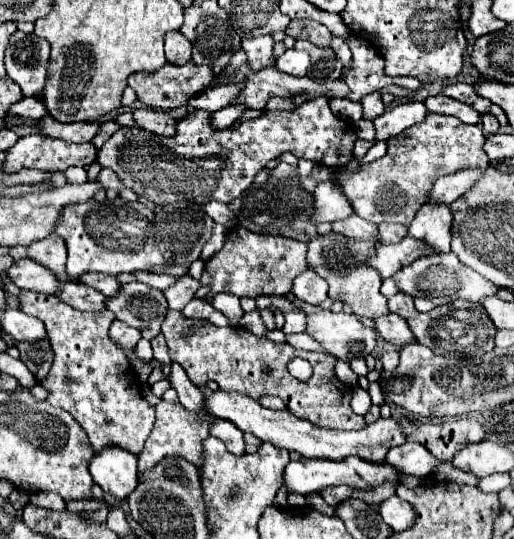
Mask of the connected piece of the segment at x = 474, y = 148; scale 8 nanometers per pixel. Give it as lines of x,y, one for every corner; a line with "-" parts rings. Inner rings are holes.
428,113
426,121
416,123
412,127
408,127
406,131
402,131
400,135
388,139
388,153
370,163
370,165
362,165
352,177
348,177
346,181
340,181
340,191
342,195
350,201
352,209
356,215
360,215
362,219
368,219
372,223
382,223
382,221
390,221
390,223
402,223
408,225
416,211
426,203
428,199
428,191
432,189
432,183
442,177
442,175
450,175
462,169
486,169
490,167
488,157
484,155
484,133
482,129
478,129
476,125
466,125
456,117
446,117
446,115
436,115
436,113

